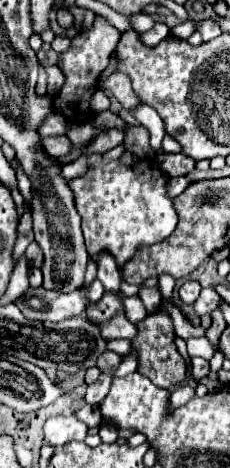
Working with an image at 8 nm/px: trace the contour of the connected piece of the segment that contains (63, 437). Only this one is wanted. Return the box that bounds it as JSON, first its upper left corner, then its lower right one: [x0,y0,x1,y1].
[44,415,88,447]

